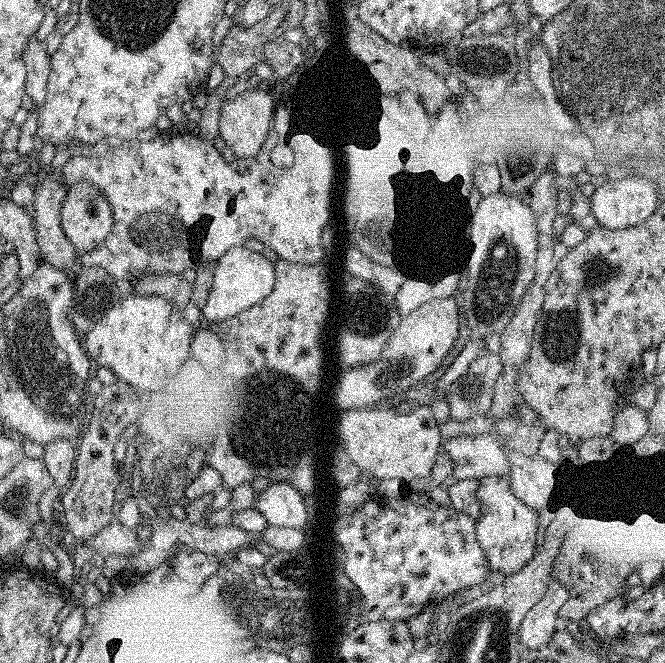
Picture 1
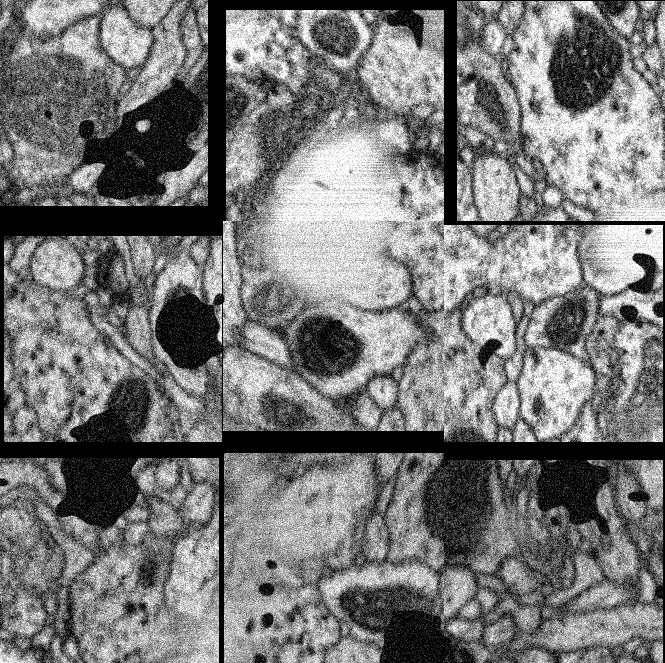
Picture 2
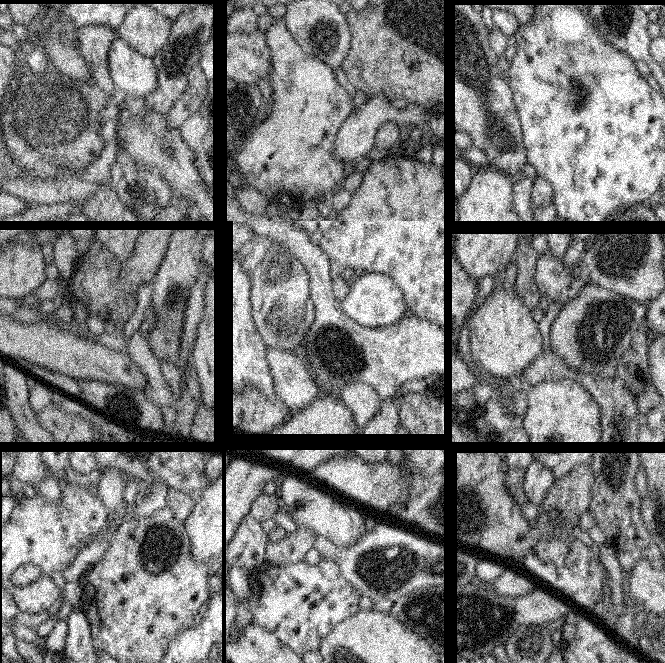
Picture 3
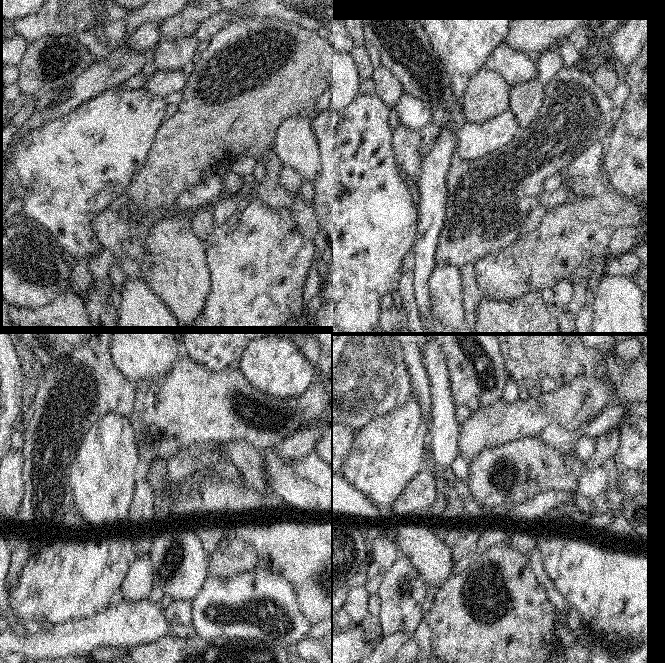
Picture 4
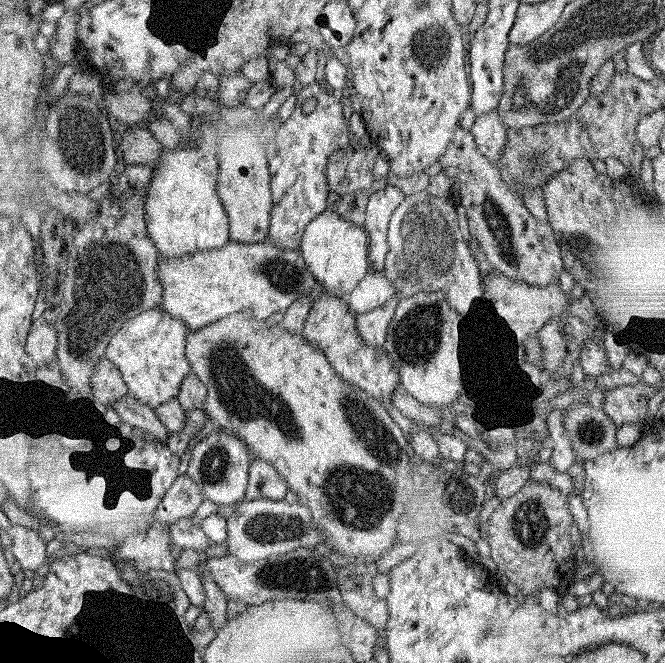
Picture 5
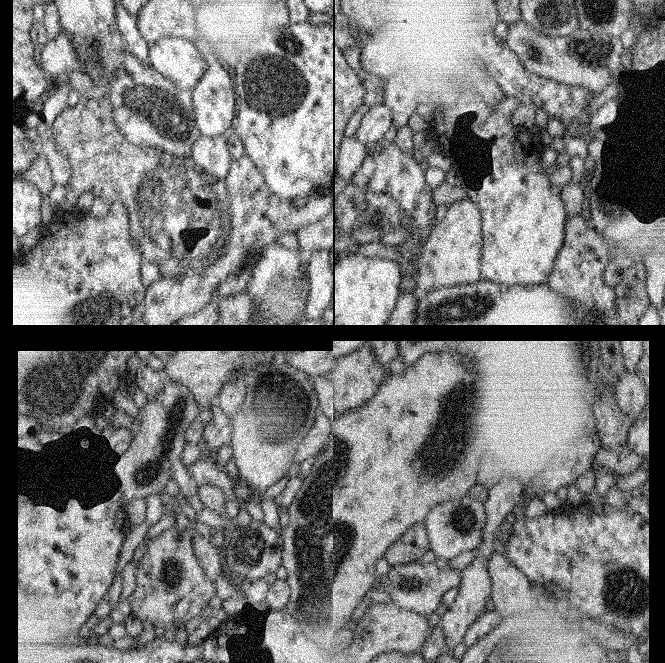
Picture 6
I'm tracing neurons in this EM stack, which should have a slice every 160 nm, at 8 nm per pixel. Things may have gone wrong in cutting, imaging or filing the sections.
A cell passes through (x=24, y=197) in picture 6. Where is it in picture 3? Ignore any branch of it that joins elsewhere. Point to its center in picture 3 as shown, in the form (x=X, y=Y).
(x=18, y=271)

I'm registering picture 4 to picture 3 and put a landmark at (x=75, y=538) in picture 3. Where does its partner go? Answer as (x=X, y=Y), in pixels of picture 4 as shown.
(x=576, y=562)

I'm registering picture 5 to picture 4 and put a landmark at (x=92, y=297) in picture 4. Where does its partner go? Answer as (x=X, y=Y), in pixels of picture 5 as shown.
(x=139, y=200)

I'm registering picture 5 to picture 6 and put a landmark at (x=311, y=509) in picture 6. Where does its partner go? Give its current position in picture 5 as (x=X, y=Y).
(x=388, y=447)

